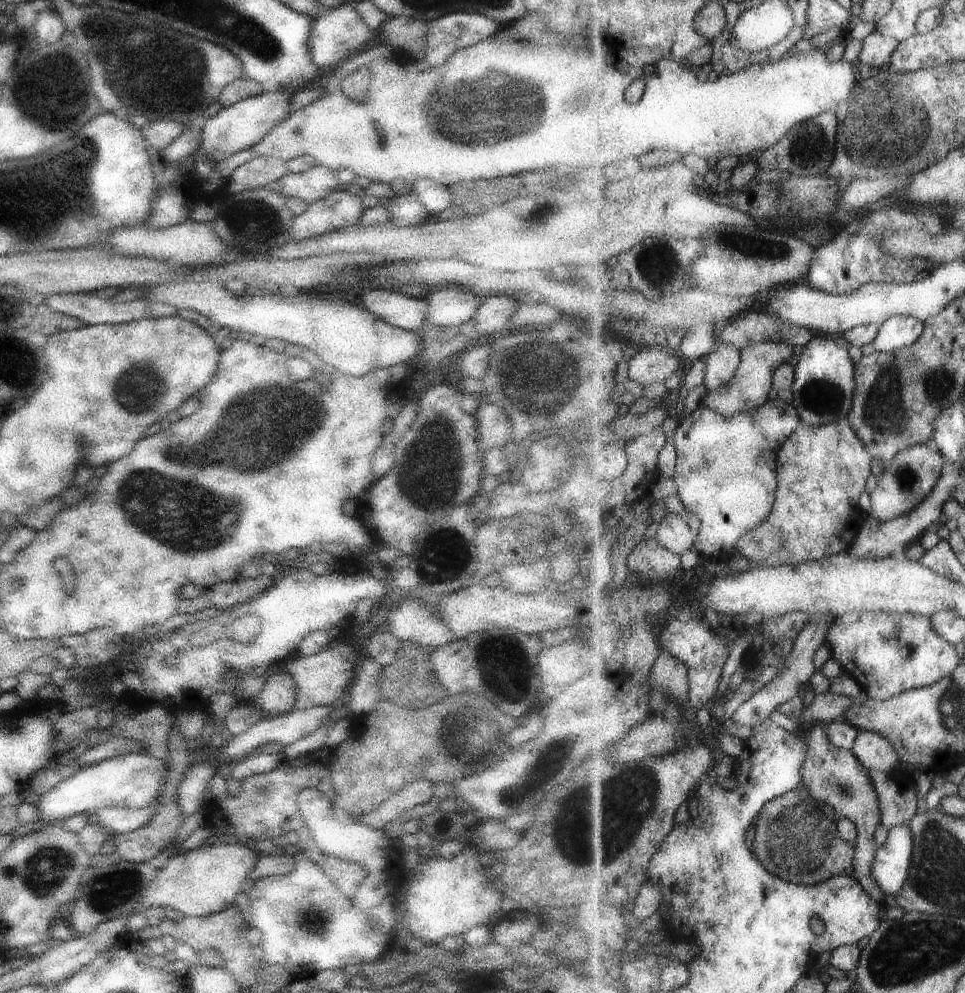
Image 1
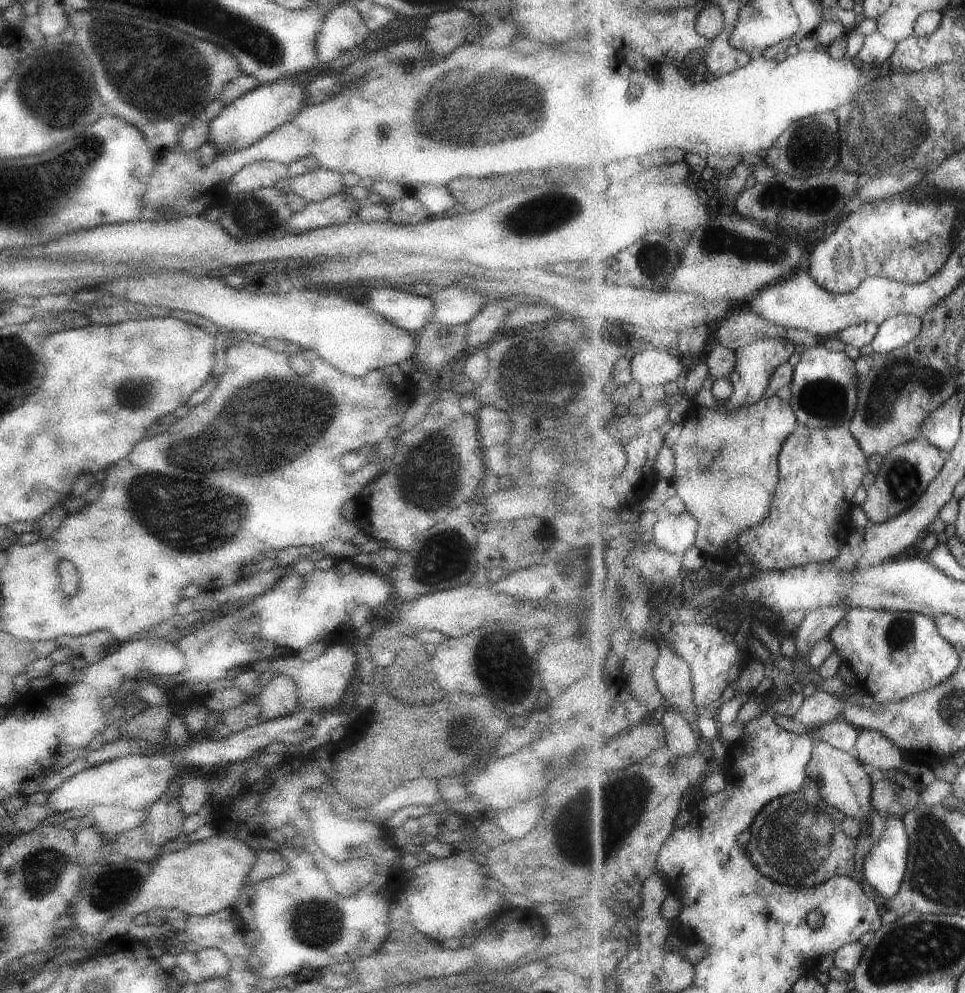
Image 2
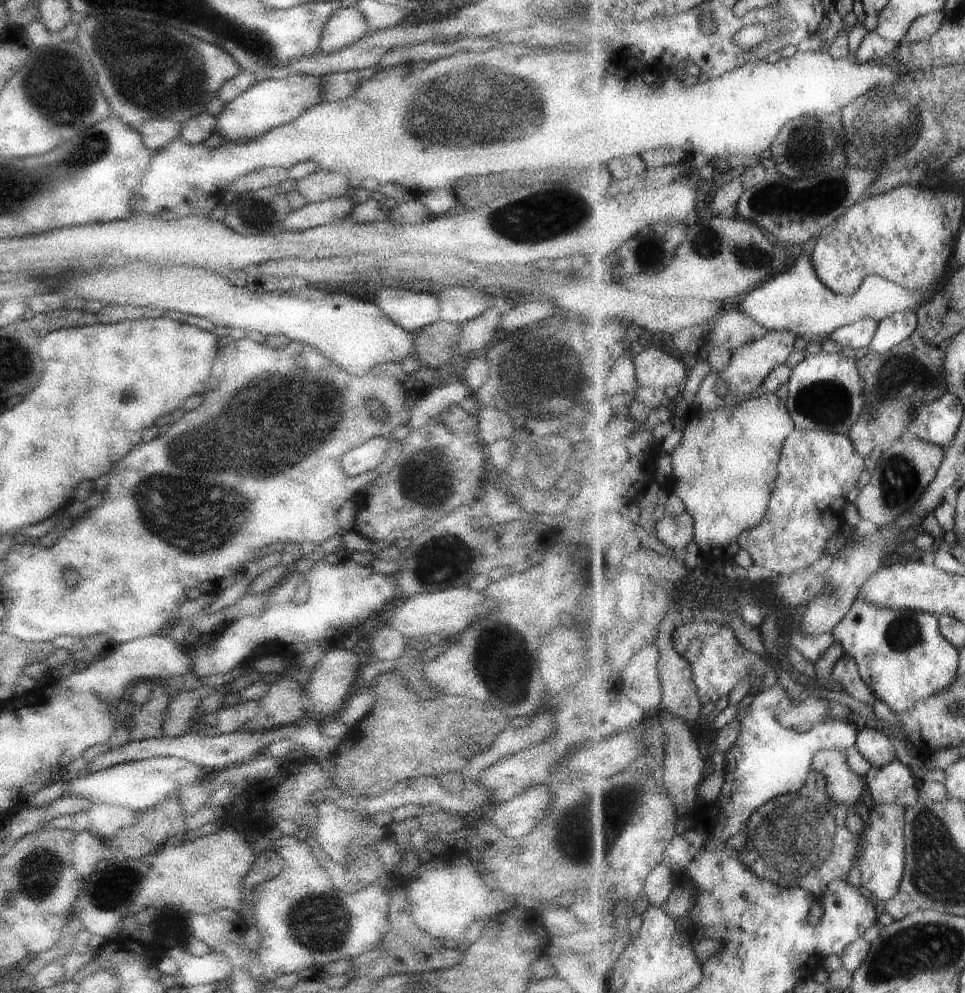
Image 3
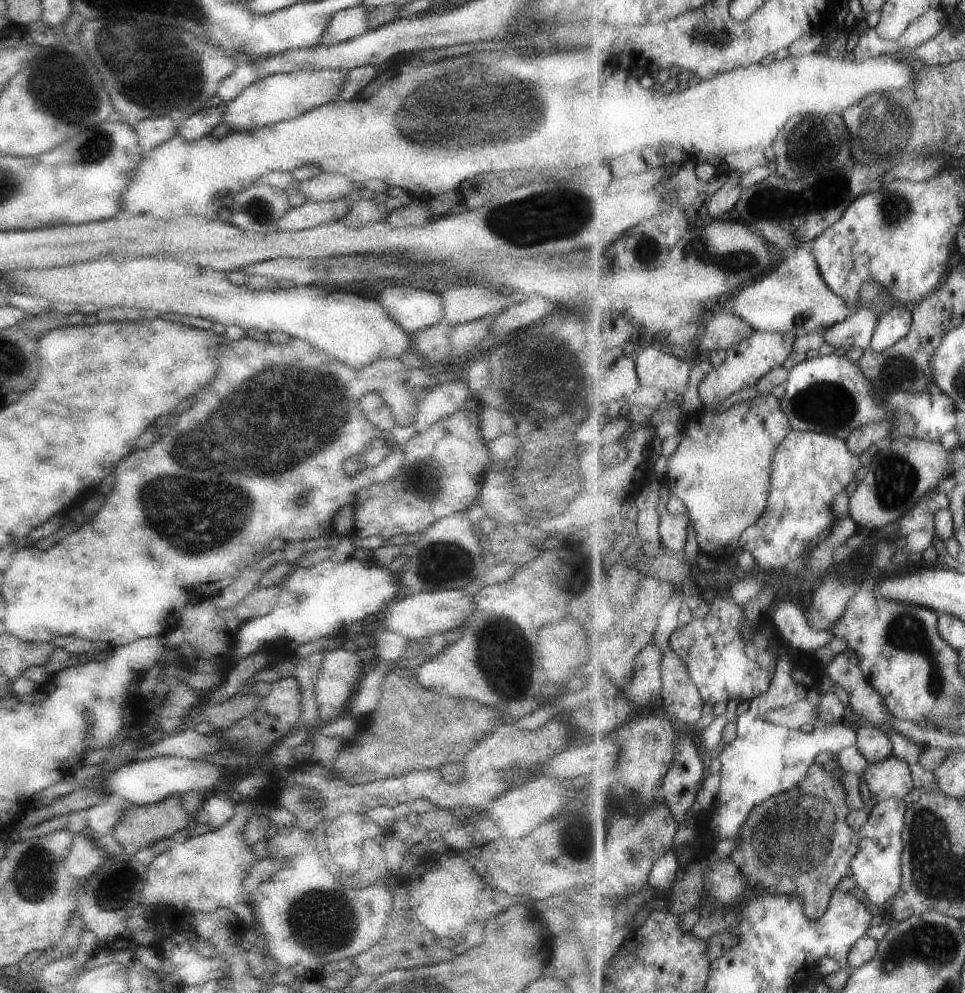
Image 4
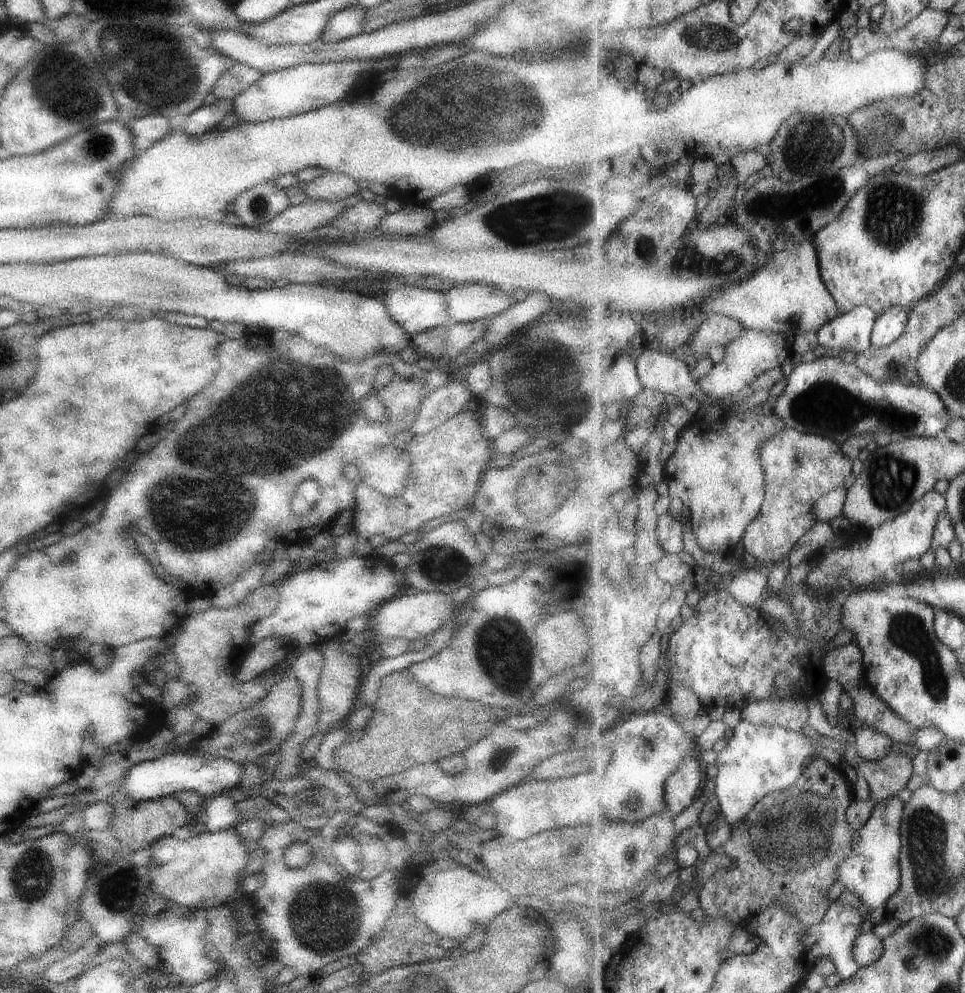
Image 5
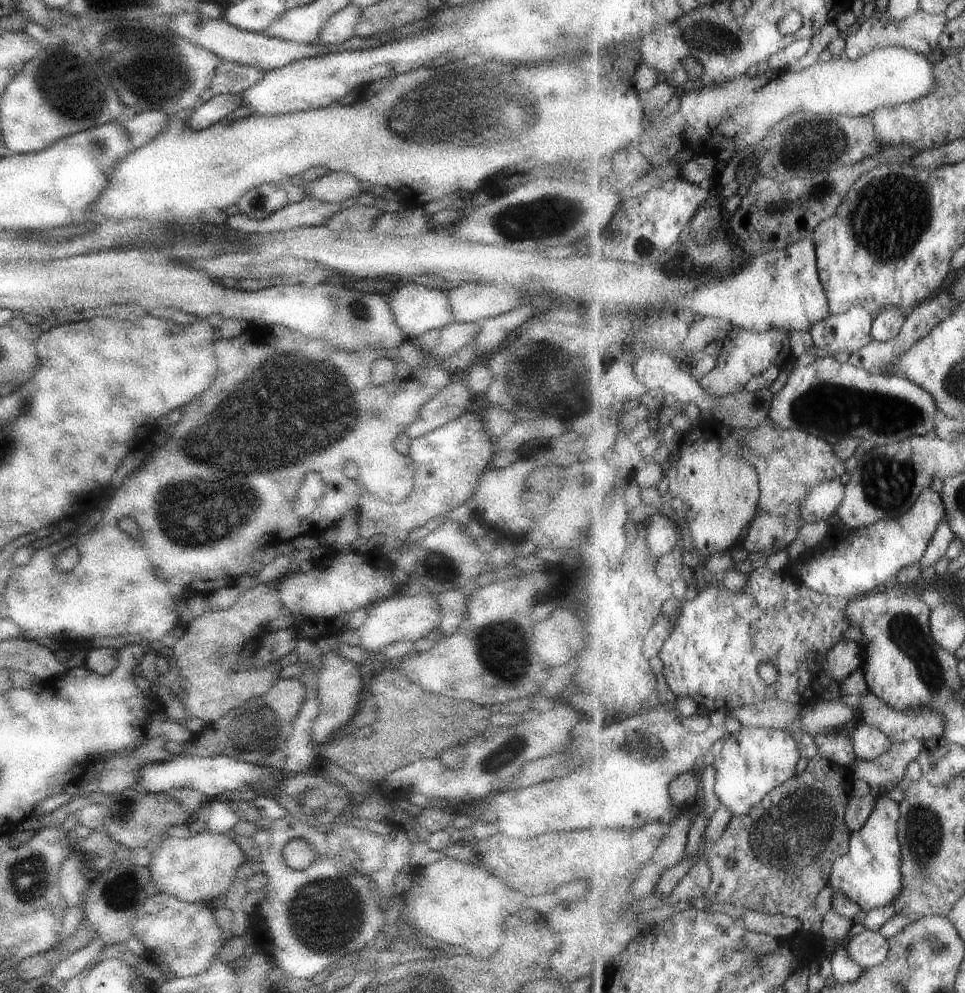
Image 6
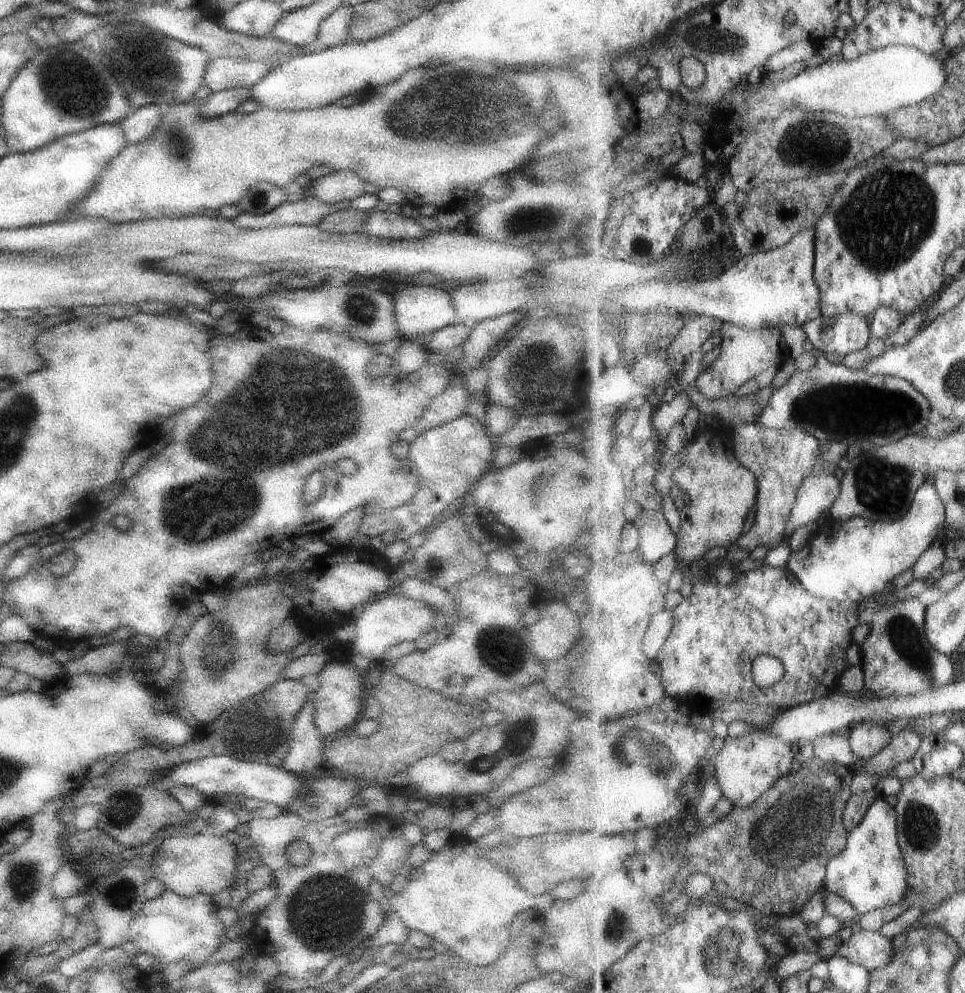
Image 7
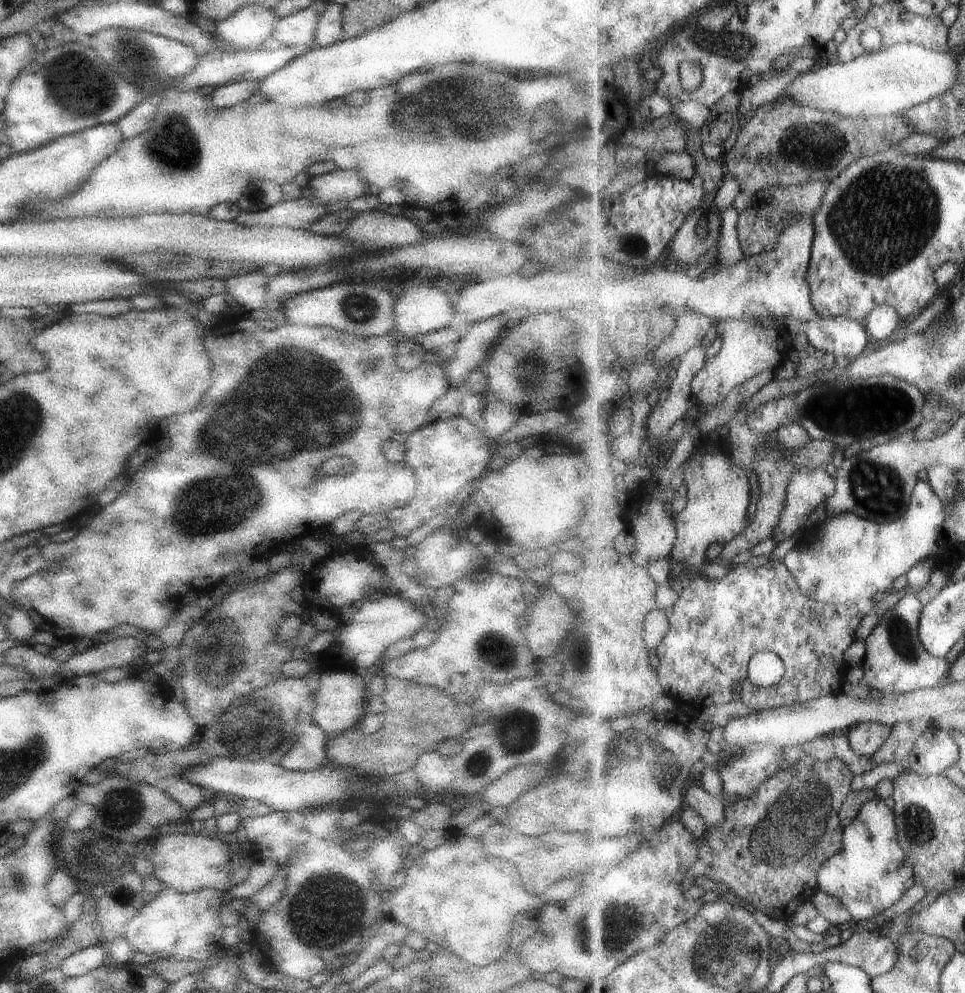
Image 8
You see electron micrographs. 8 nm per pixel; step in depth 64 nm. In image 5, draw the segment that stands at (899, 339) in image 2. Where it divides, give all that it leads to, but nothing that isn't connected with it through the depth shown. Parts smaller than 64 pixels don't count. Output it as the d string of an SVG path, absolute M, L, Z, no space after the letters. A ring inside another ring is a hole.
M893 305L879 315L872 332L872 344L886 347L899 340L908 327L910 310Z

